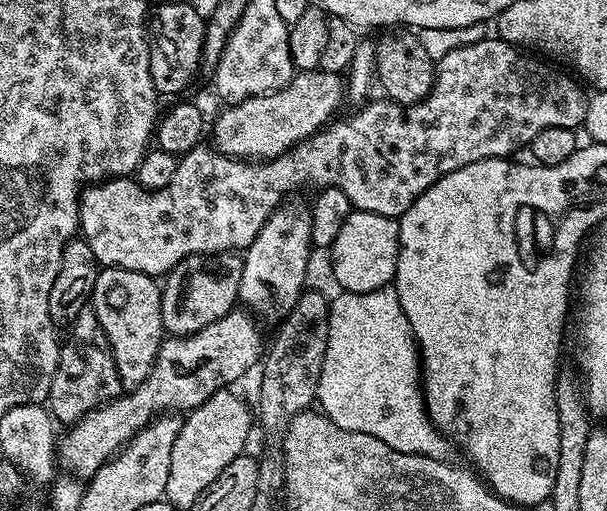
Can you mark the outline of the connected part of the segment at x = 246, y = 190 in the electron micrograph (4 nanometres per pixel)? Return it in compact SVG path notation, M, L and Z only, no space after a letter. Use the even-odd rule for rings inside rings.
M487 35L482 41L470 43L468 47L456 47L456 51L448 51L448 55L444 55L444 59L436 62L434 89L426 97L425 101L418 101L414 105L401 106L389 99L381 99L382 101L371 100L369 103L355 108L358 110L351 117L346 117L343 121L335 120L333 123L327 124L319 129L313 137L309 137L307 141L300 142L294 148L280 154L279 157L273 157L270 161L252 161L229 157L219 153L217 149L209 144L203 143L197 145L192 151L181 154L176 167L176 175L172 175L172 183L168 183L168 187L148 190L143 185L138 184L133 176L111 177L105 181L87 184L81 192L78 202L78 222L80 224L81 236L88 243L88 247L92 247L92 255L98 261L99 266L108 269L140 271L144 275L158 279L174 269L176 263L180 263L184 258L191 257L197 253L244 251L256 239L256 235L264 227L266 220L274 214L275 209L279 208L291 195L294 195L297 189L302 189L305 185L314 185L313 187L335 185L340 187L340 191L344 191L344 195L348 195L351 206L355 210L363 209L373 213L388 213L391 217L397 219L402 216L404 211L408 211L408 207L412 207L412 203L419 195L424 191L428 191L428 187L432 187L432 183L436 183L444 175L448 175L460 167L468 167L468 163L476 163L489 157L513 158L517 154L514 152L521 145L522 148L529 146L530 141L536 139L536 135L540 135L540 131L544 131L544 127L568 127L569 129L577 130L579 127L585 126L586 112L590 106L588 93L585 93L572 78L565 77L564 74L557 73L556 70L549 69L548 66L541 65L538 61L534 61L530 65L530 61L525 55L527 54L517 45L510 45L508 42L502 41L497 35Z

